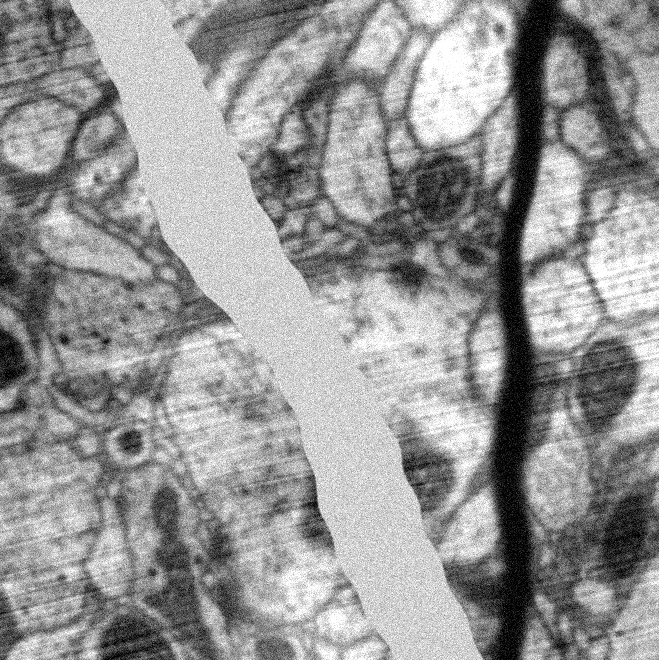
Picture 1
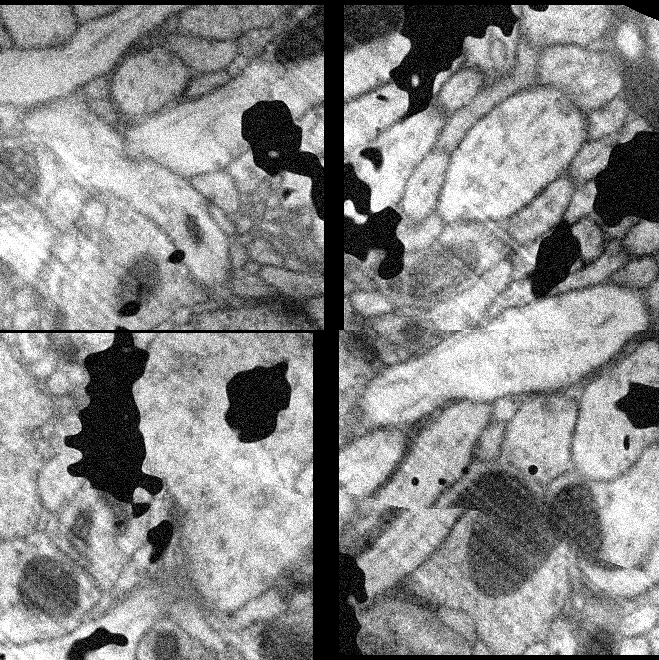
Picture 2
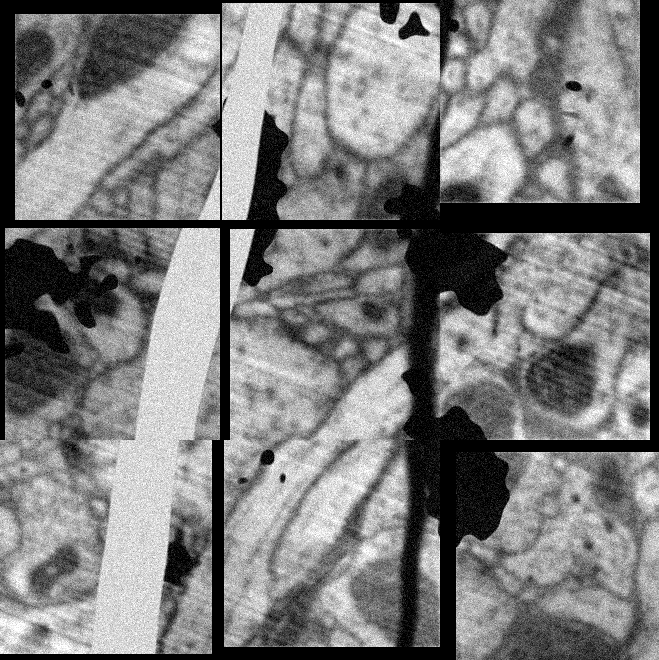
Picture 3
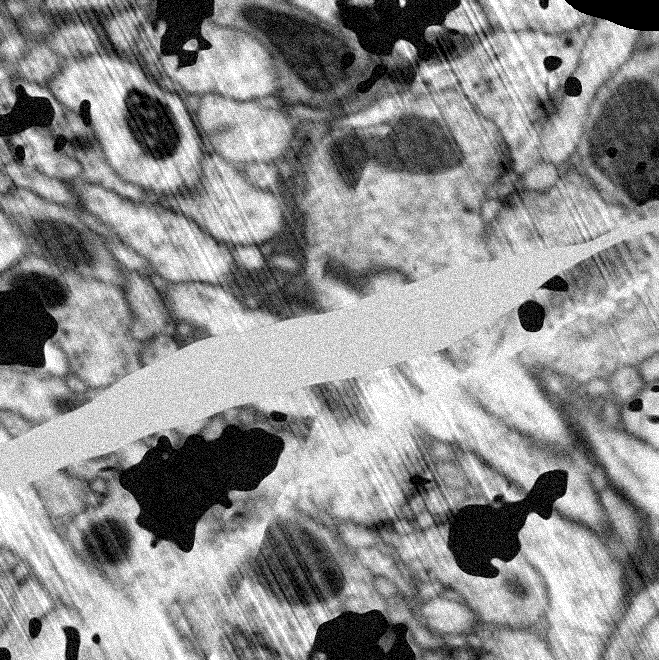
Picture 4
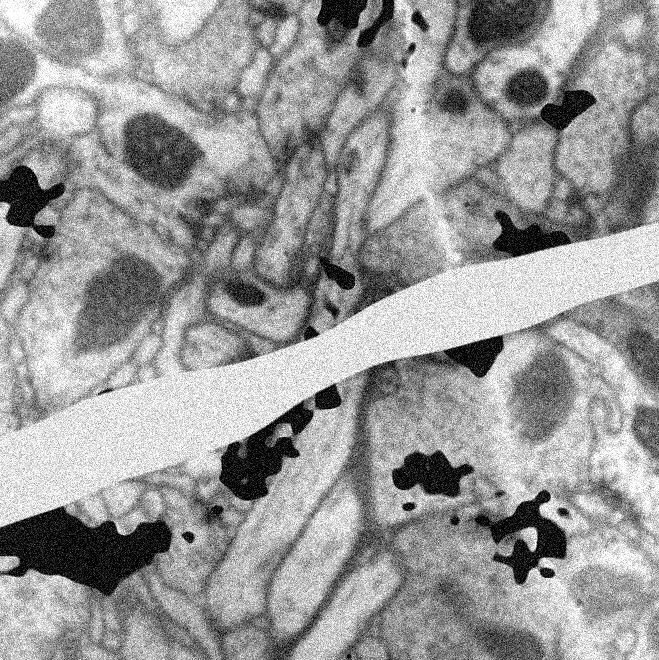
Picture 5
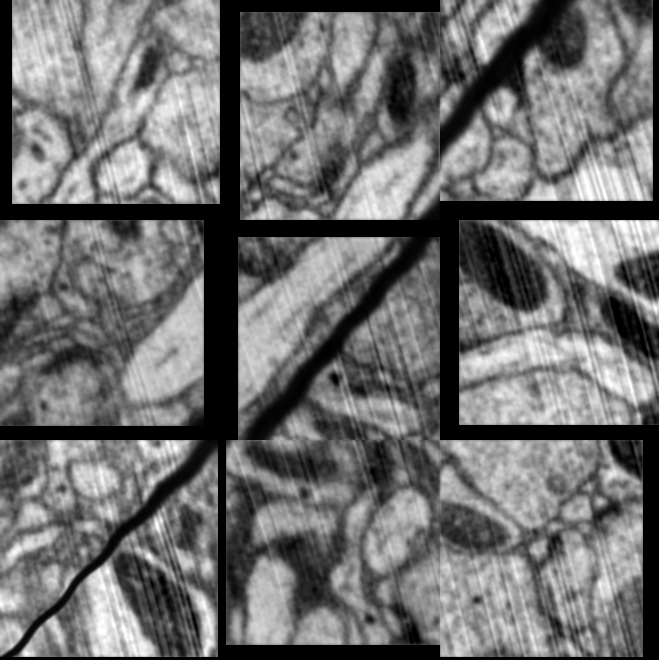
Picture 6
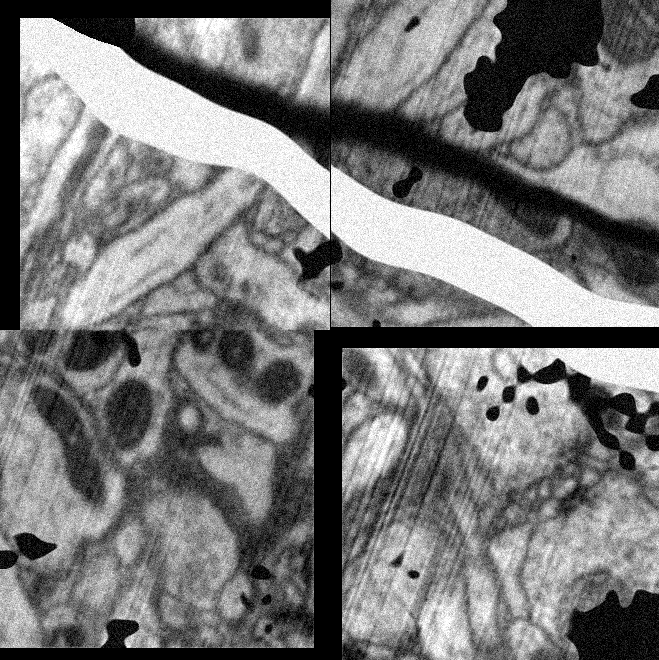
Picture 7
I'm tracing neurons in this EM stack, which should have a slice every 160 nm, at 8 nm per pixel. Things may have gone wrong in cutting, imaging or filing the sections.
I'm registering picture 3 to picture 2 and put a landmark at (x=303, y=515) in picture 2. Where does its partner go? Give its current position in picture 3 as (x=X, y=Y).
(x=323, y=490)

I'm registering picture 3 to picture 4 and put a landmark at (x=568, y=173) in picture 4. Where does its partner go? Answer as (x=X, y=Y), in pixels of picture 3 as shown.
(x=504, y=603)

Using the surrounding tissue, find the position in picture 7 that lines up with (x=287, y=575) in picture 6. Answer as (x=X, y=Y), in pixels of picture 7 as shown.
(x=207, y=488)

